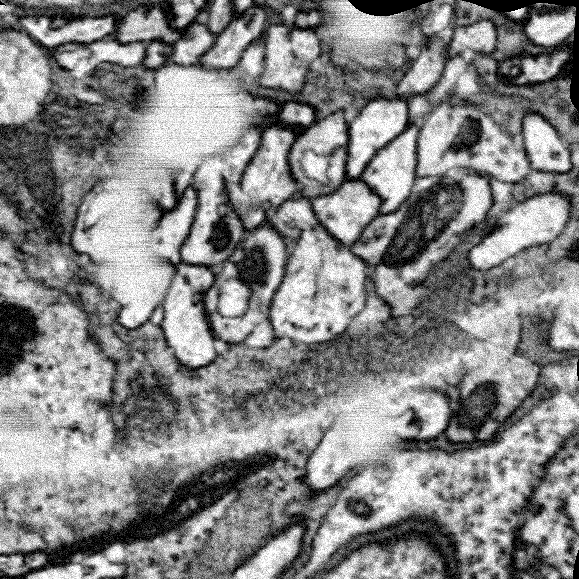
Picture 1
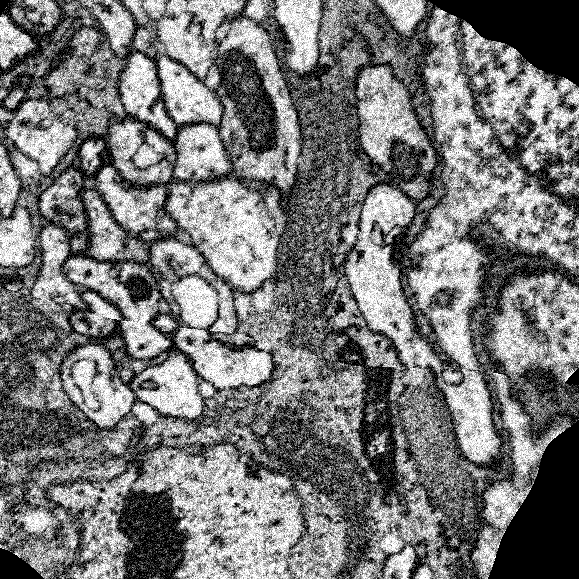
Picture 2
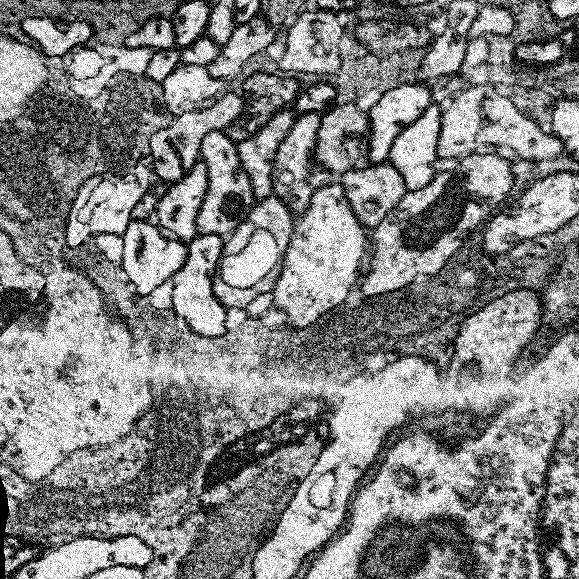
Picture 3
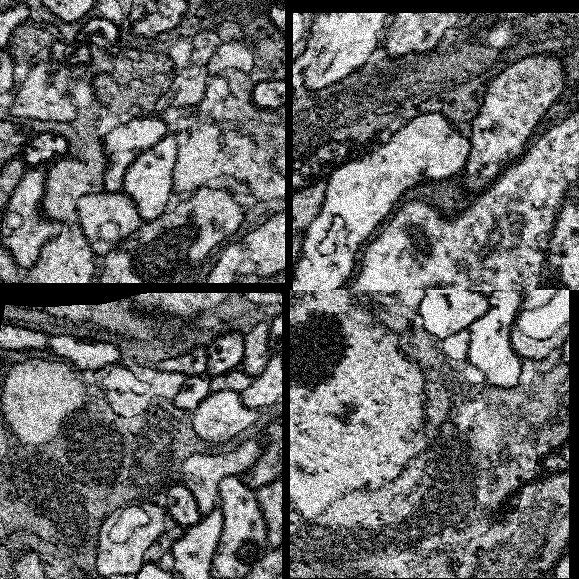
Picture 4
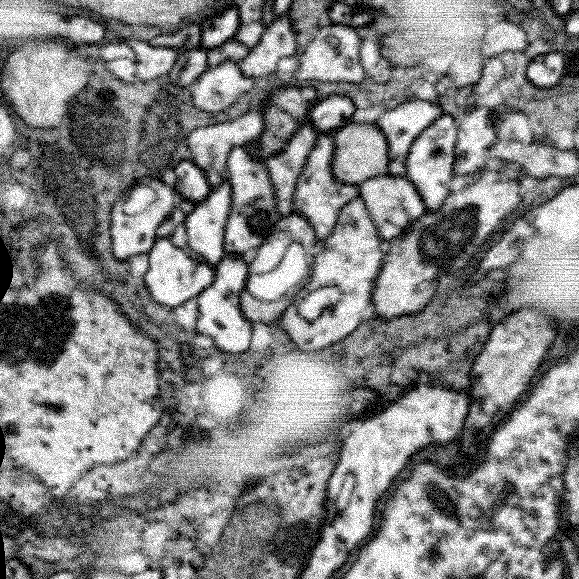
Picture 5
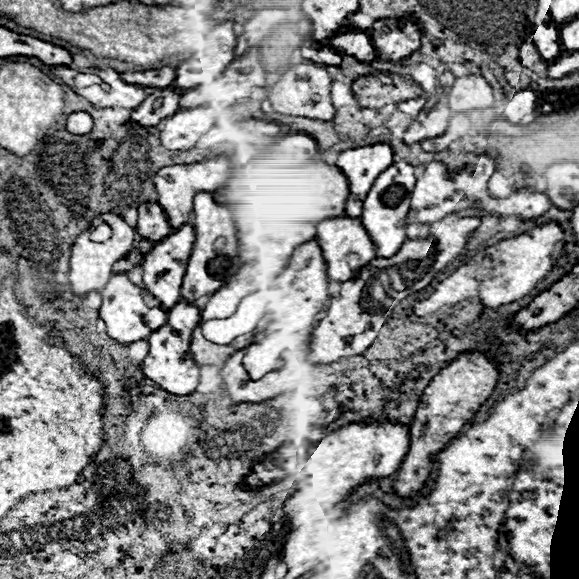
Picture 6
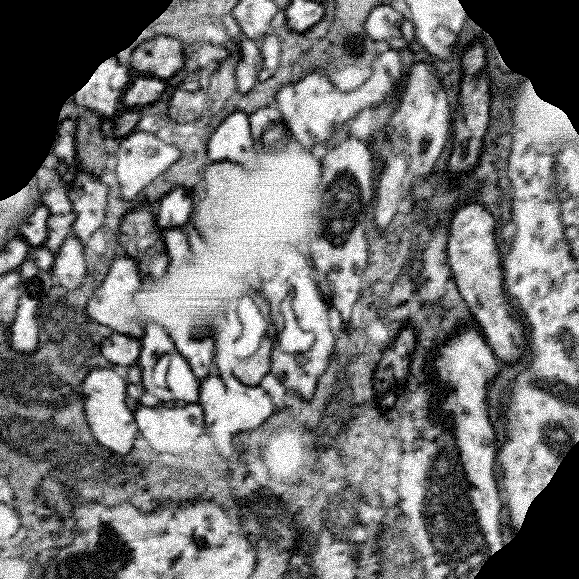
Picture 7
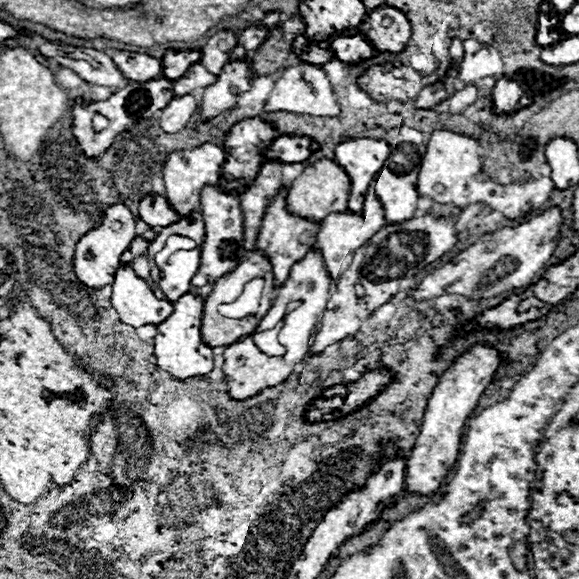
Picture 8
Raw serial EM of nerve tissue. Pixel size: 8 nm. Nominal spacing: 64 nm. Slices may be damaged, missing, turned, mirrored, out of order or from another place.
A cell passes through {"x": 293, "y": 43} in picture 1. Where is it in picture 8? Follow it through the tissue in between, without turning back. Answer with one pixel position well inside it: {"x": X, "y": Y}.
{"x": 304, "y": 89}

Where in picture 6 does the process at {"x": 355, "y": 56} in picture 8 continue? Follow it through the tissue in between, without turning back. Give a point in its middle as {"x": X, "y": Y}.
{"x": 355, "y": 42}

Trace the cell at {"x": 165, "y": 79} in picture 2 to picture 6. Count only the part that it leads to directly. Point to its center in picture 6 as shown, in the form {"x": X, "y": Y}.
{"x": 385, "y": 213}

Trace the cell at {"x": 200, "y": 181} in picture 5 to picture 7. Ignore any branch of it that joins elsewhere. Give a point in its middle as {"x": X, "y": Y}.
{"x": 119, "y": 349}

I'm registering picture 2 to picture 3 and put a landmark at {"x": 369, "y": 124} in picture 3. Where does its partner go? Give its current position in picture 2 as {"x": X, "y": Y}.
{"x": 142, "y": 131}

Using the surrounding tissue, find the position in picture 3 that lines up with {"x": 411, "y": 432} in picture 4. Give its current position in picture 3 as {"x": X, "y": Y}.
{"x": 135, "y": 388}

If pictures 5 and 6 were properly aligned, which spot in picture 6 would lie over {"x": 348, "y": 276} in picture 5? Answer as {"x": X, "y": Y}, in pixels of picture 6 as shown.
{"x": 295, "y": 309}

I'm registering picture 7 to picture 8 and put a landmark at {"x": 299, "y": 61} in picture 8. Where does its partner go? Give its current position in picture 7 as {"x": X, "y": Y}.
{"x": 120, "y": 147}

